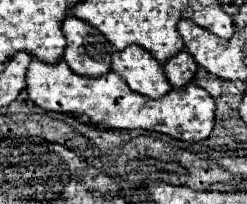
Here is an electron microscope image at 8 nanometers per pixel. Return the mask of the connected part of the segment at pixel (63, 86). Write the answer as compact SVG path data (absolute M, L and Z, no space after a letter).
M33 59L27 69L27 93L29 99L45 111L71 113L77 117L87 115L93 123L103 123L111 129L145 129L183 141L201 141L209 137L215 125L215 101L195 83L171 89L161 99L149 99L131 91L129 85L125 85L125 81L121 81L121 77L117 77L113 71L101 77L85 77L73 73L65 61L47 65Z

